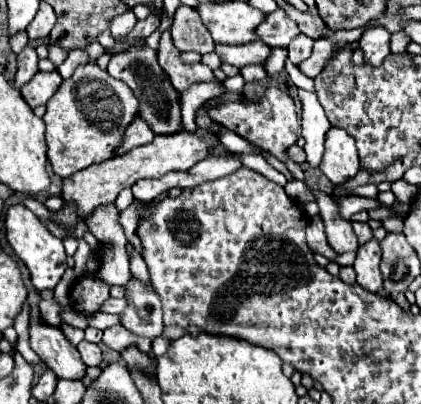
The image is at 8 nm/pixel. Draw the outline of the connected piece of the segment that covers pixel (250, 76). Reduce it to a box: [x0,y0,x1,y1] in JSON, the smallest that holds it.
[240,66,266,82]

